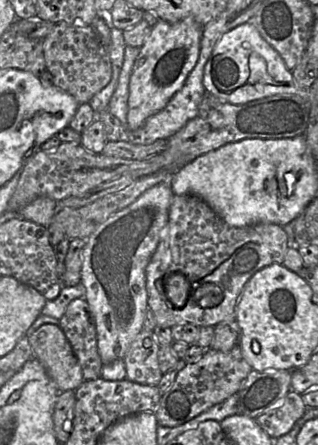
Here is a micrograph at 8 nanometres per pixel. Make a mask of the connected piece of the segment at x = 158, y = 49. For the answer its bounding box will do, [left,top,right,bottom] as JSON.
[127,18,203,130]

